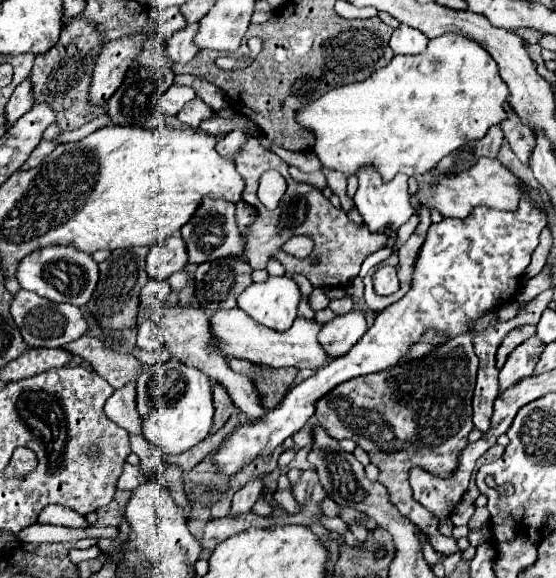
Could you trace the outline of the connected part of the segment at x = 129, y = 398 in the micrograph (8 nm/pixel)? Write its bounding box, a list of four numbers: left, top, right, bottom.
[105,382,141,434]

